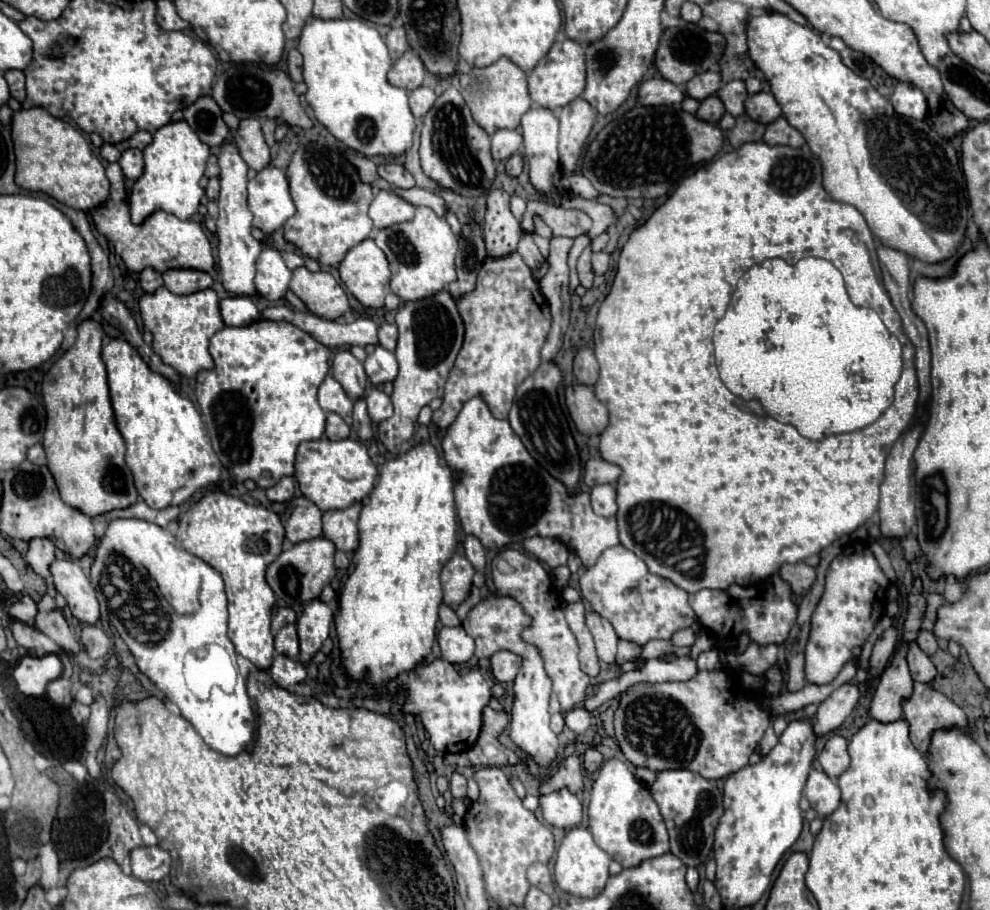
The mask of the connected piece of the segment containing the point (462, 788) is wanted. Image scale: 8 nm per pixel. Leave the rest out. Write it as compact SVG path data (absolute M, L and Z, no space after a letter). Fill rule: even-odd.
M452 774L452 778L450 778L450 792L452 792L452 796L456 800L462 800L466 806L472 804L468 794L466 794L466 778L462 774Z

